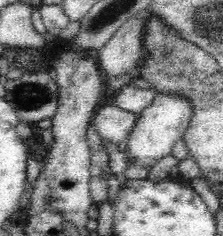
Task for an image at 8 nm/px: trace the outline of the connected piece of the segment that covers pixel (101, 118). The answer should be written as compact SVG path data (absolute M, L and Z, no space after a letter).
M112 102L112 104L98 107L91 122L104 142L113 142L118 145L122 140L127 140L137 118L138 115L126 112Z

